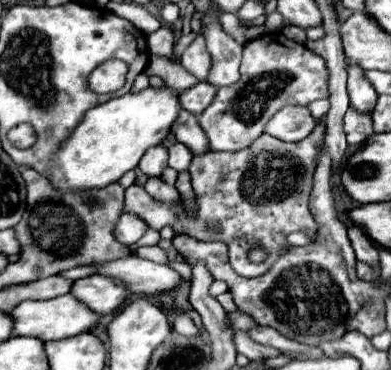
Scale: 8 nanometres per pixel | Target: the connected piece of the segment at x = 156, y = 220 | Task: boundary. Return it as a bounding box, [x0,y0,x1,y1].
[123,185,177,231]

